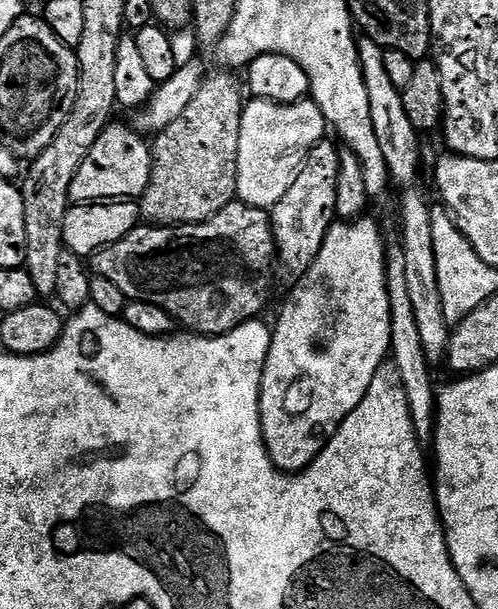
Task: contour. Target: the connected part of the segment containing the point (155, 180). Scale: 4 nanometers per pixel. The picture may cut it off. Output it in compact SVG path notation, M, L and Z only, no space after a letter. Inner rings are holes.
M228 70L209 71L204 77L201 89L174 122L162 129L155 137L152 149L152 173L144 195L139 197L140 215L149 225L171 226L174 224L201 224L218 210L236 200L236 179L238 178L238 138L240 119L244 113L245 101L240 100L242 84L235 80Z

